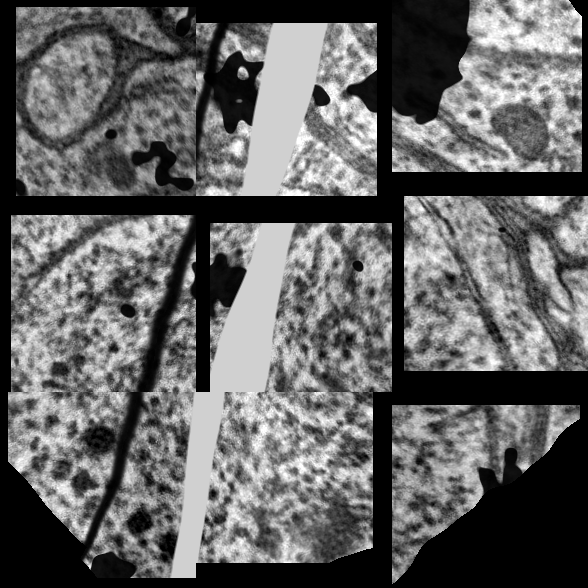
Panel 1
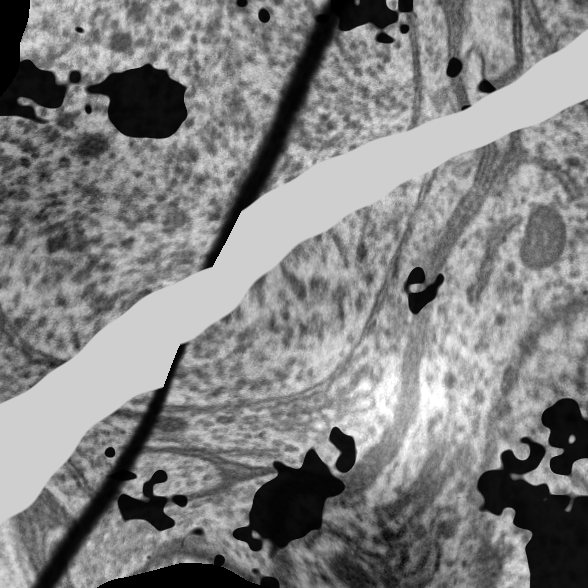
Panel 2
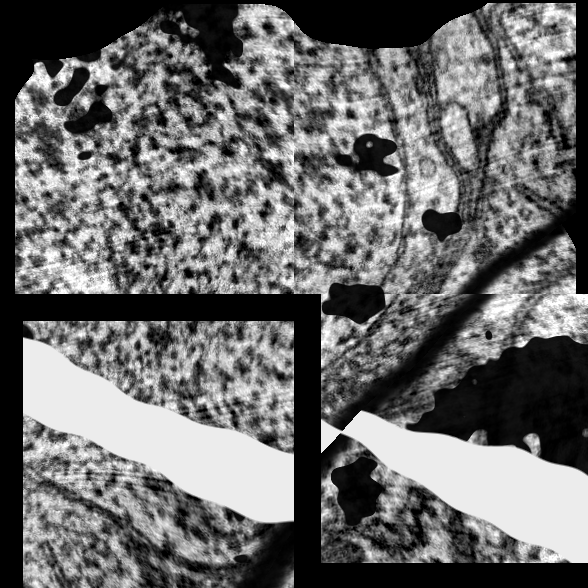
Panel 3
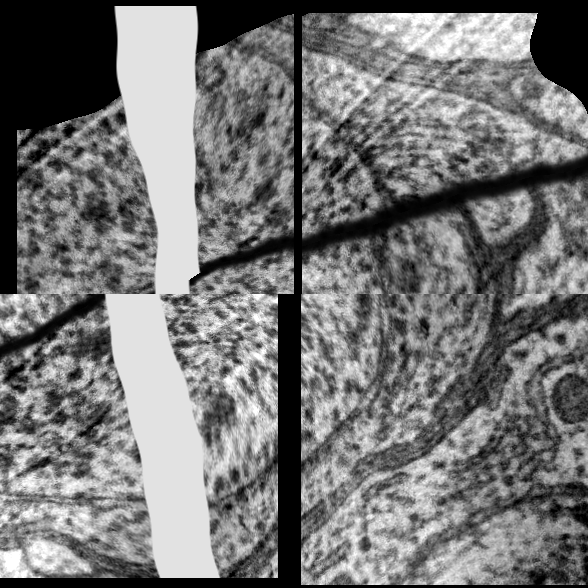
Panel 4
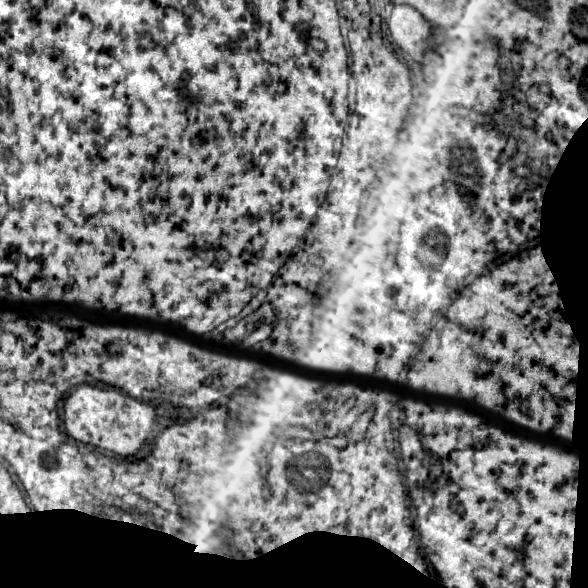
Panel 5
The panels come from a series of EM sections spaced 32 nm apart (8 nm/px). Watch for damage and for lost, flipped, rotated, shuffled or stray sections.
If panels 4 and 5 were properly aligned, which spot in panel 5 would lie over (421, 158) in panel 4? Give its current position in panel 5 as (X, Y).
(24, 360)

